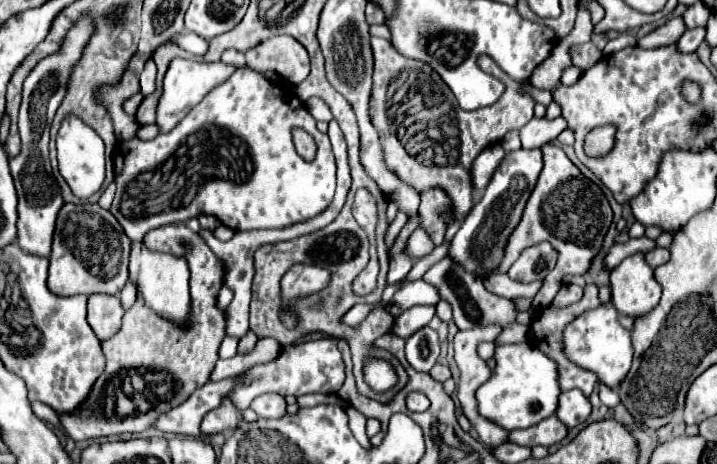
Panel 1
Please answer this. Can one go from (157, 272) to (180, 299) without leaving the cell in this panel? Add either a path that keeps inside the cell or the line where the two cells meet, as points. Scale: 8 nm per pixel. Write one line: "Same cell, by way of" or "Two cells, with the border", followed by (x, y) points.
Same cell, by way of (155, 284)

